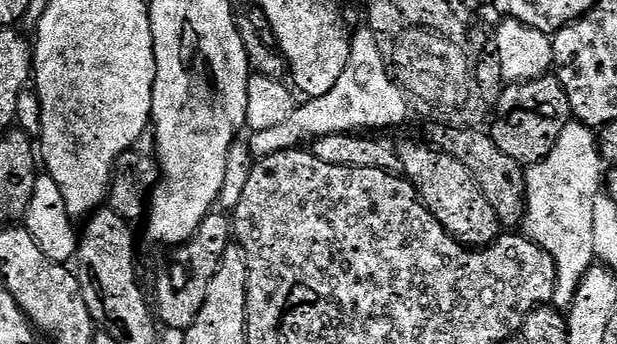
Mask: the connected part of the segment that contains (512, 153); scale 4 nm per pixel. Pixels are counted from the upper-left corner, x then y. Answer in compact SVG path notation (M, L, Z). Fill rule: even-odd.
M548 73L528 83L504 86L498 103L494 104L495 124L489 127L492 141L513 161L524 165L540 163L557 145L561 129L572 122L569 97L554 74Z

